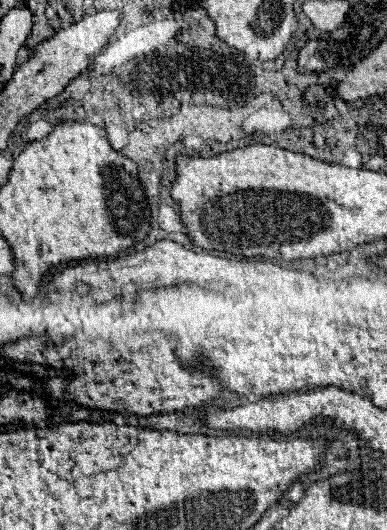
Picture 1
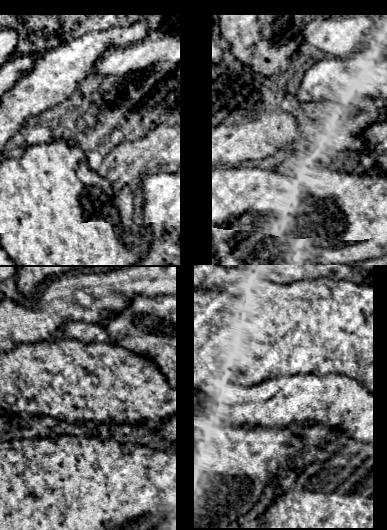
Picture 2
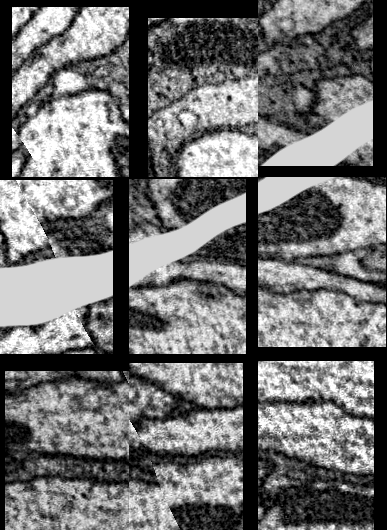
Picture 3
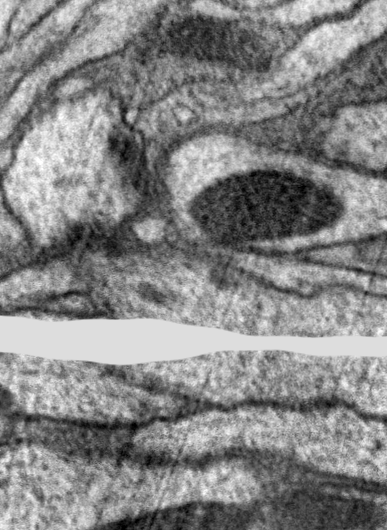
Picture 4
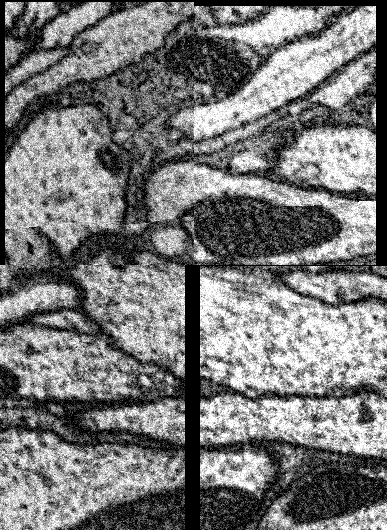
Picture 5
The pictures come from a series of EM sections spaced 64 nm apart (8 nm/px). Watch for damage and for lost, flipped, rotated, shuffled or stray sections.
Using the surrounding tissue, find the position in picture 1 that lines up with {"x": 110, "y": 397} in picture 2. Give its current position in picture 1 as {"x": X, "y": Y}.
{"x": 125, "y": 386}

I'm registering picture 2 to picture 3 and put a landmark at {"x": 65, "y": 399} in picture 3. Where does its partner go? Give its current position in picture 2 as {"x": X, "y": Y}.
{"x": 39, "y": 357}

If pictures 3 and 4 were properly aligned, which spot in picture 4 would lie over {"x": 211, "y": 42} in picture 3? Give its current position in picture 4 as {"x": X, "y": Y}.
{"x": 208, "y": 44}

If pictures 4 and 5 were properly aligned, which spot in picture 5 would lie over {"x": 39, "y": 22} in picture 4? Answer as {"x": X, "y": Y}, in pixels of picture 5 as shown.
{"x": 27, "y": 36}

